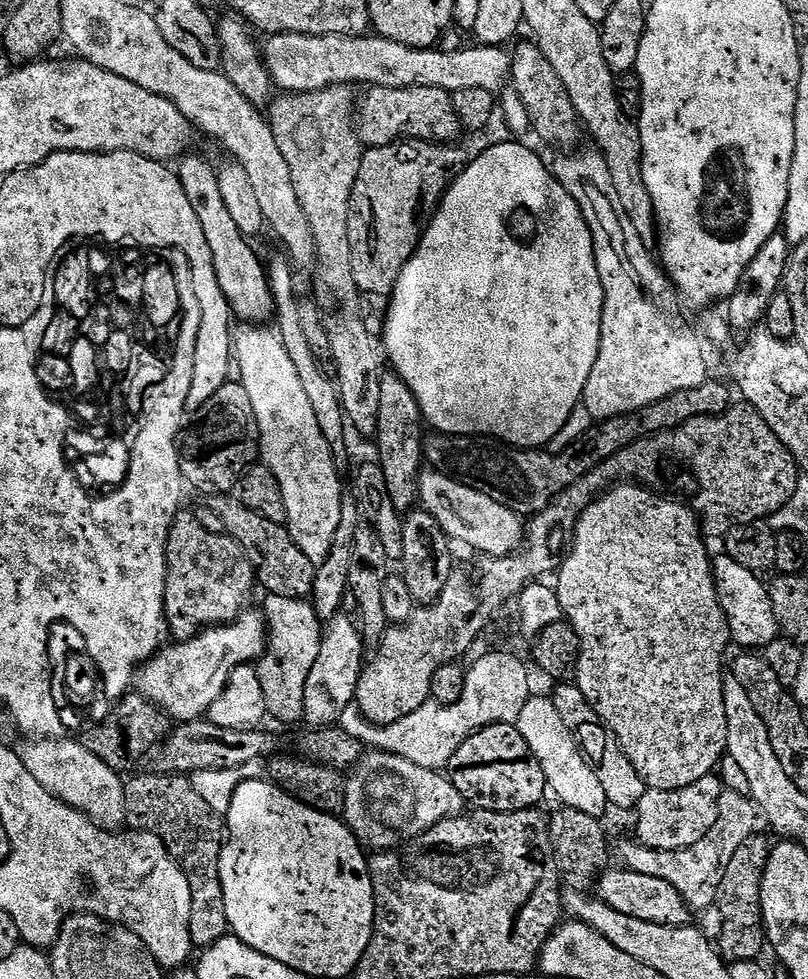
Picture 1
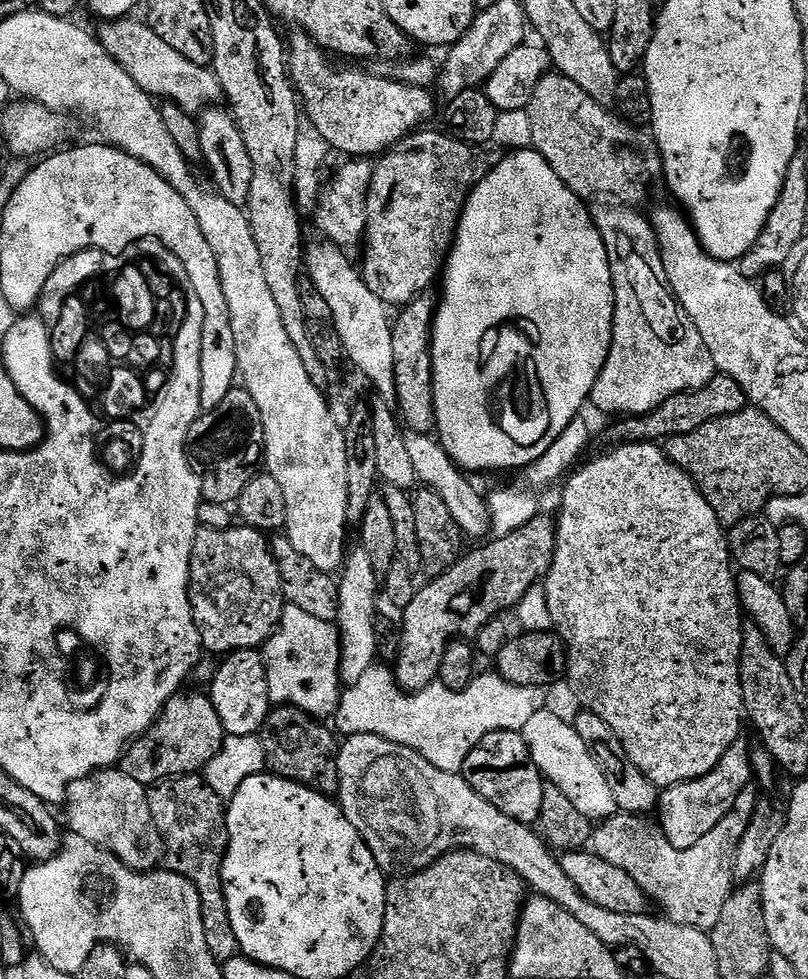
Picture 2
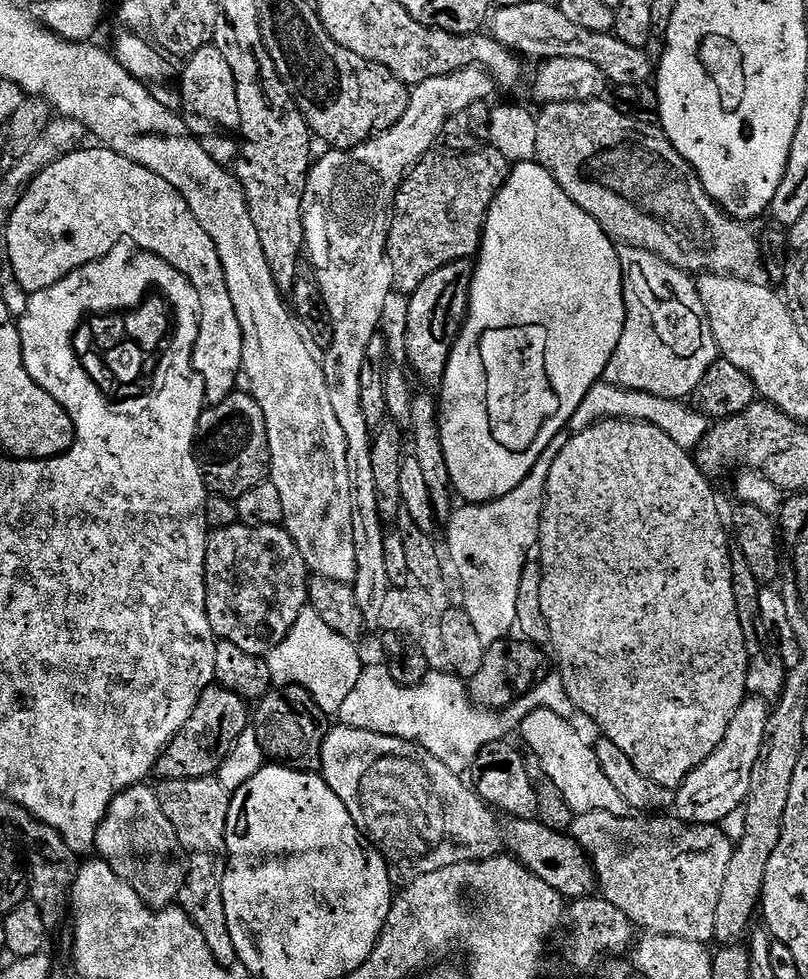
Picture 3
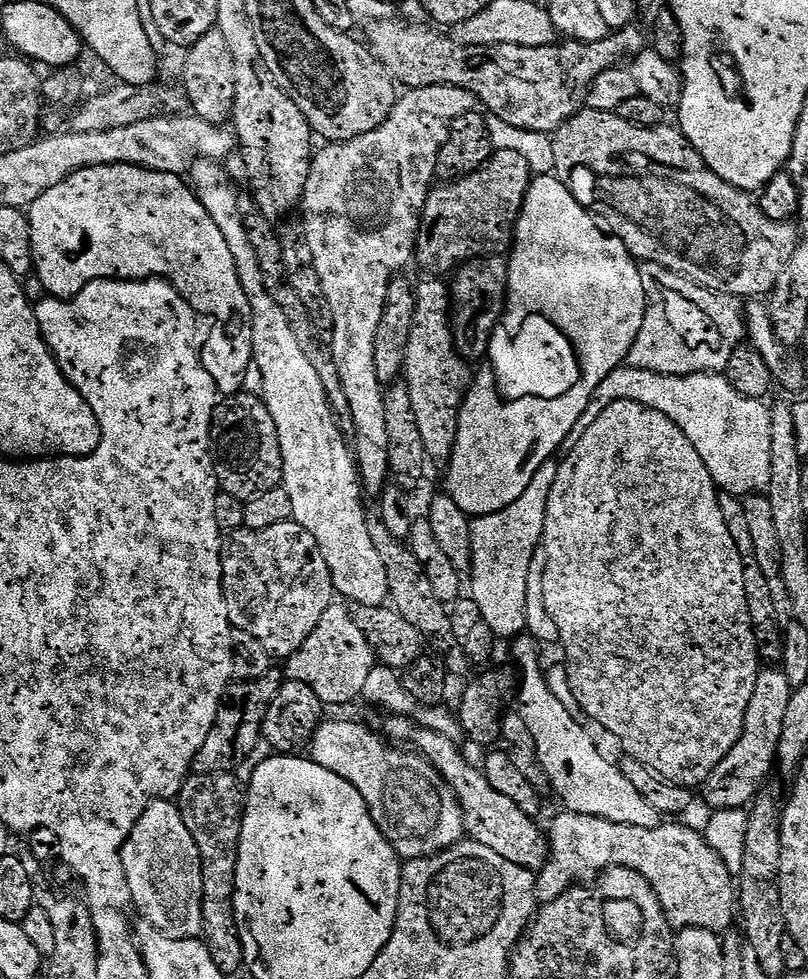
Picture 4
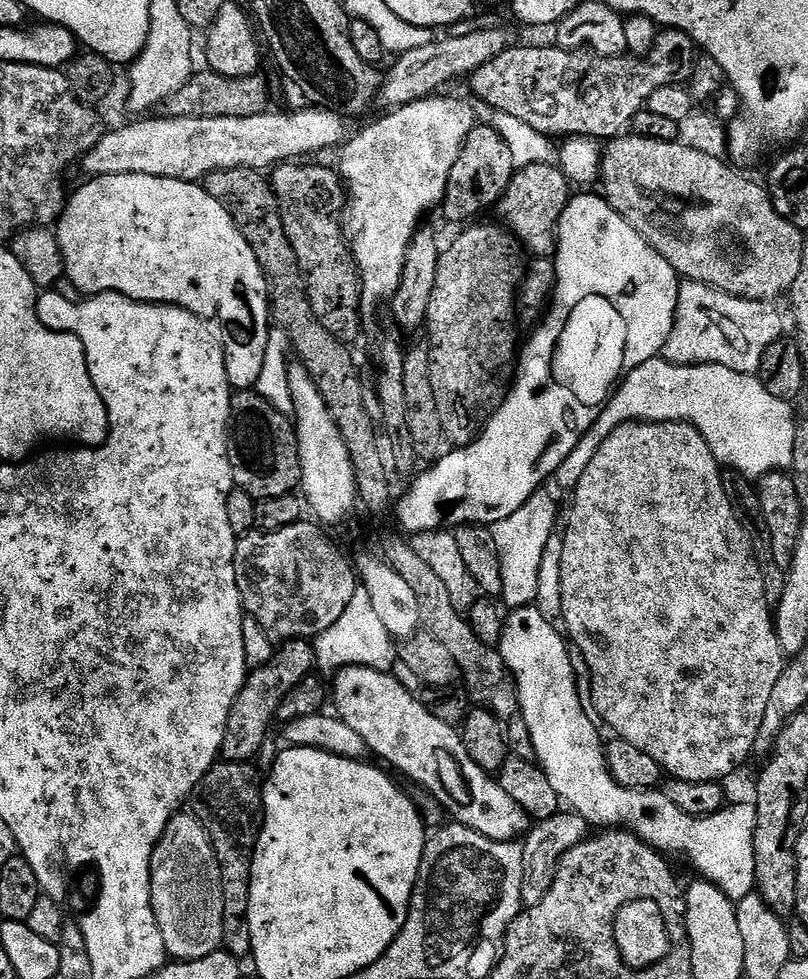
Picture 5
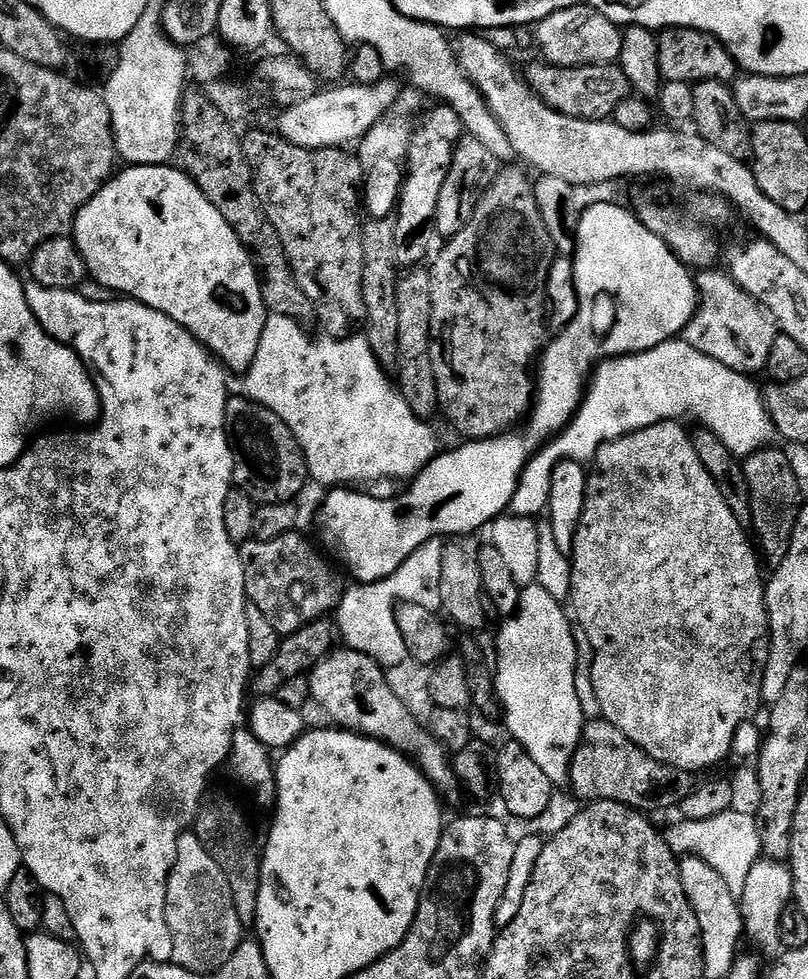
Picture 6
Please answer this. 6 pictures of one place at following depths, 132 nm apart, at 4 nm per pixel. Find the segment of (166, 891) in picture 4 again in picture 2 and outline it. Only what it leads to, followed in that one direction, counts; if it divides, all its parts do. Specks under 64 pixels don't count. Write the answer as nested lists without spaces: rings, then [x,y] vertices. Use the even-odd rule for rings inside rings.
[[[113,766],[73,781],[68,787],[67,808],[67,831],[71,835],[94,842],[94,846],[114,854],[127,868],[136,872],[150,872],[161,867],[160,859],[163,861],[166,856],[164,840],[152,821],[148,788],[134,782],[127,772]]]

